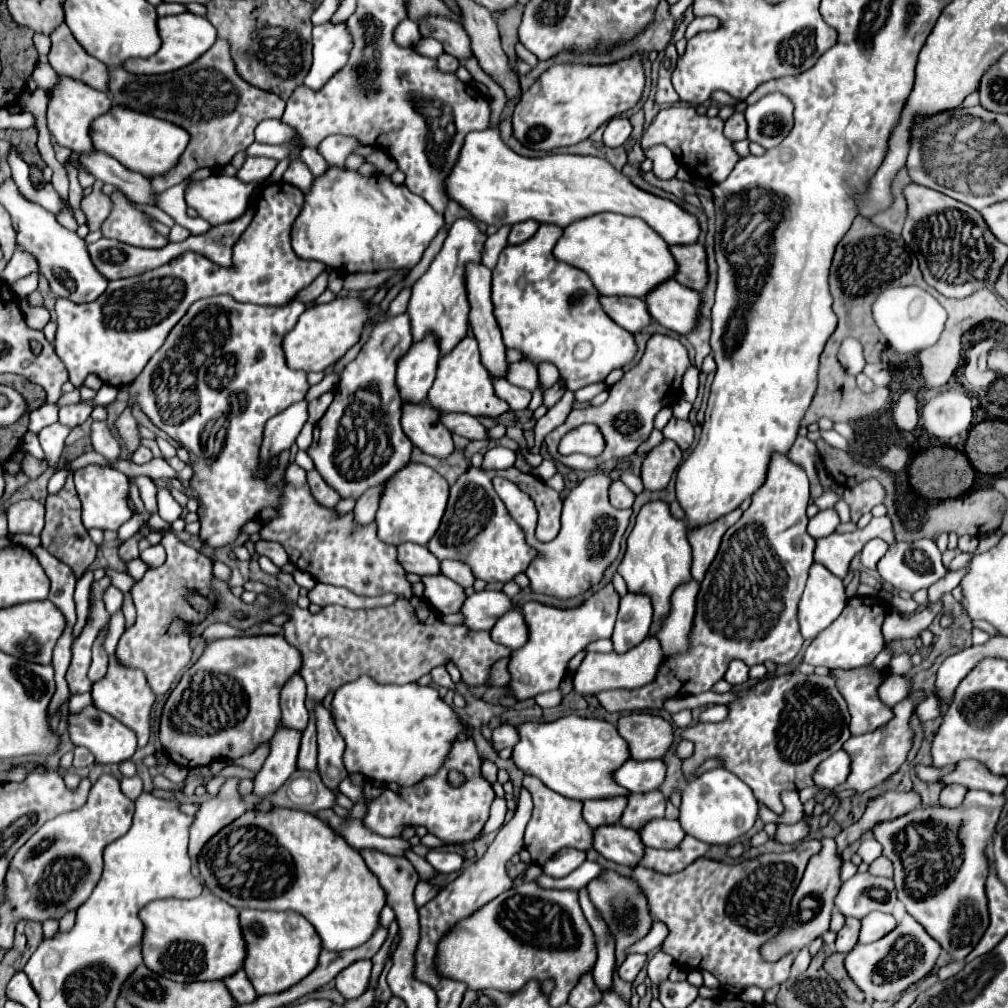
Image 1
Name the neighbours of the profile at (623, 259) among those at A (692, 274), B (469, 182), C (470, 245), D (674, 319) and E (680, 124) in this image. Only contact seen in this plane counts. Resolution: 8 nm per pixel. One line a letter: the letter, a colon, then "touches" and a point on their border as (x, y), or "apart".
A: touches (674, 261)
B: touches (625, 215)
C: apart
D: touches (657, 286)
E: apart

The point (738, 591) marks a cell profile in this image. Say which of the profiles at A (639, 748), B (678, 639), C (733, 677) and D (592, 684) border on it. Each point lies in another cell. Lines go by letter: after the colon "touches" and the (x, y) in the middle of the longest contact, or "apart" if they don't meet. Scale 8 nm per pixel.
A: touches (639, 711)
B: touches (691, 625)
C: touches (733, 660)
D: touches (636, 687)

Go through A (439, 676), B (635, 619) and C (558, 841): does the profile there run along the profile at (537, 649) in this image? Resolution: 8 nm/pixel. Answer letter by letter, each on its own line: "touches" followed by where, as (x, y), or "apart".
A: apart
B: touches (615, 618)
C: apart

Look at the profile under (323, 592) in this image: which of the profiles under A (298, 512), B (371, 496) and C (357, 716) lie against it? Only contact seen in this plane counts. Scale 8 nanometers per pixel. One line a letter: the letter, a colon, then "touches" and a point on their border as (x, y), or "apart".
A: touches (355, 592)
B: apart
C: apart

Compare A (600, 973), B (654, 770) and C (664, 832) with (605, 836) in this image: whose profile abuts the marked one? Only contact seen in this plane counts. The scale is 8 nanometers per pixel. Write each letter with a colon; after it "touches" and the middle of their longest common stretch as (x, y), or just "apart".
A: apart
B: apart
C: touches (641, 838)

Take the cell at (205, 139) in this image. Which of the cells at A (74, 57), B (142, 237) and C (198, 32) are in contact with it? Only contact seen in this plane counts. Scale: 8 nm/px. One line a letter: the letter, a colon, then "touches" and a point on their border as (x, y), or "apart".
A: touches (107, 80)
B: apart
C: touches (170, 71)

